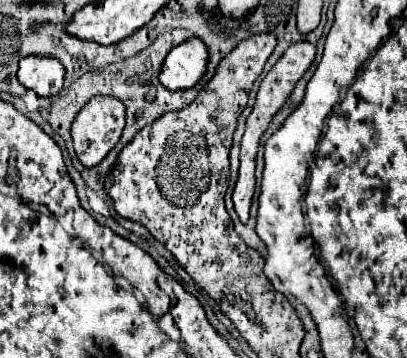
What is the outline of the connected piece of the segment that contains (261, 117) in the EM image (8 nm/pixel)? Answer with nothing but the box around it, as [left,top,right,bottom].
[237,41,315,181]

